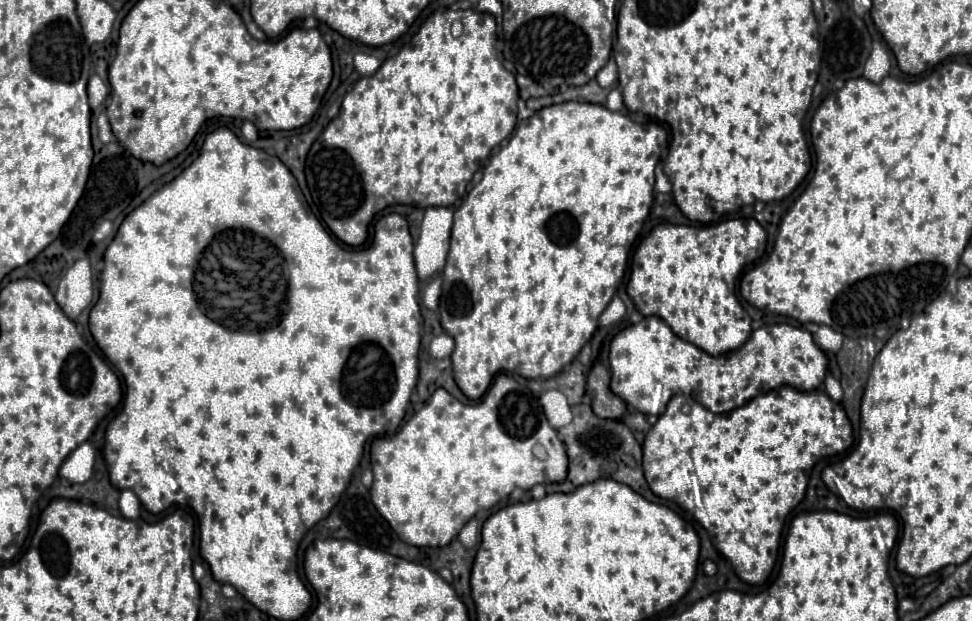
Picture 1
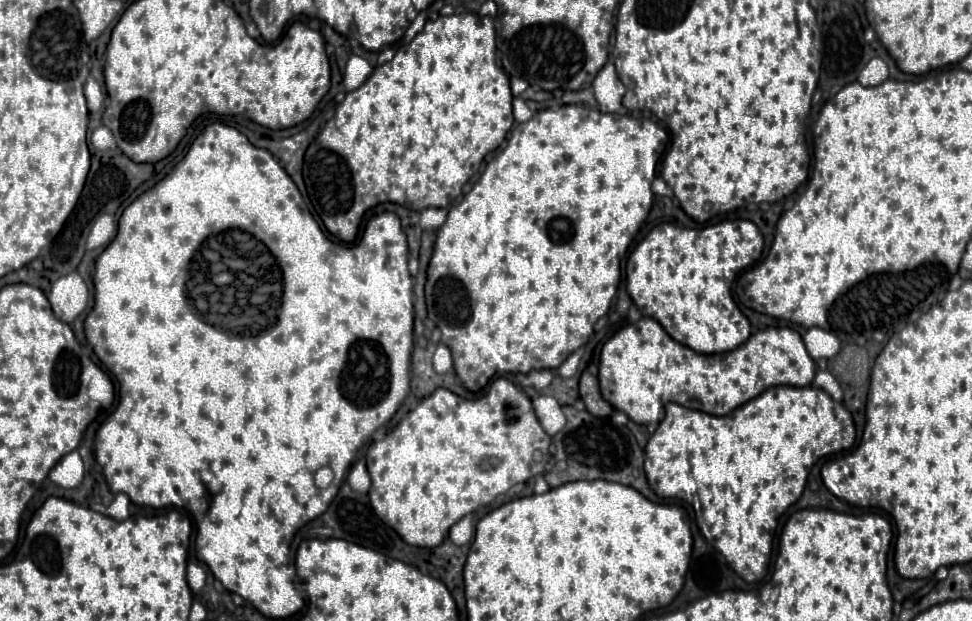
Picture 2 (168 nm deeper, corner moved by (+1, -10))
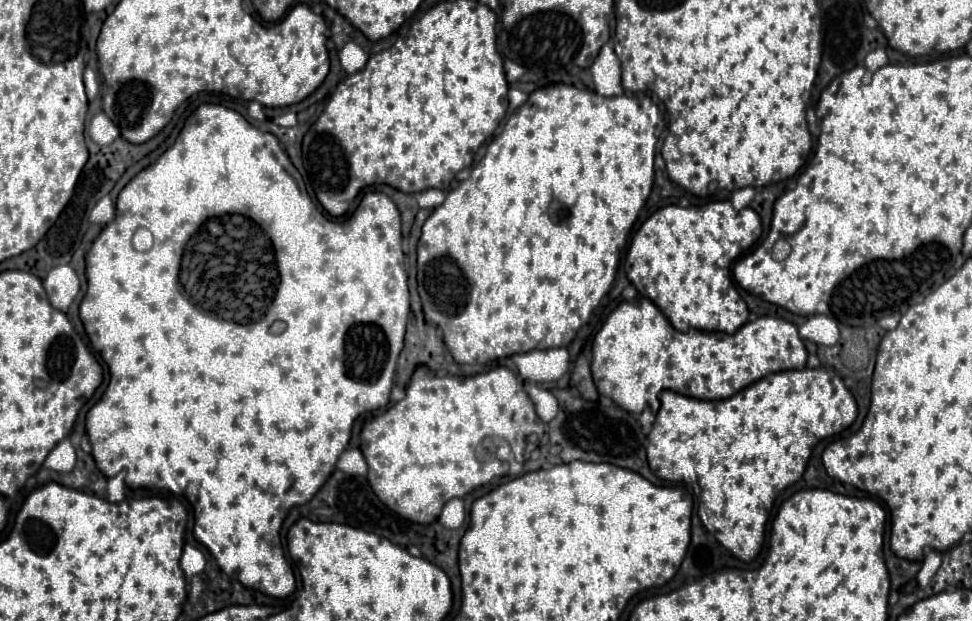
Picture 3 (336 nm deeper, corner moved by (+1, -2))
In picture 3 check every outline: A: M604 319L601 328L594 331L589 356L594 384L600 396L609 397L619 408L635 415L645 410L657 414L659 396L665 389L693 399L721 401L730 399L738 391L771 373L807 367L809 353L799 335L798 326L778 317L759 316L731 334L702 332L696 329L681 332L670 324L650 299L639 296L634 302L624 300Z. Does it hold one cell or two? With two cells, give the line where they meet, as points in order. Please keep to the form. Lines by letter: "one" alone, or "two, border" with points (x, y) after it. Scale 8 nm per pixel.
A: one

